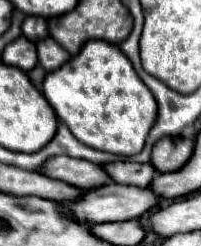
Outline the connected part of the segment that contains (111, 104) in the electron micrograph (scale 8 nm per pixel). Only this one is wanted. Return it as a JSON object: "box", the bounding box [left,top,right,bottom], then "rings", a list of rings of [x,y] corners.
{"box":[42,41,158,157],"rings":[[[88,41],[78,55],[66,61],[60,69],[48,73],[42,93],[58,119],[68,125],[80,143],[124,157],[142,151],[158,113],[152,93],[140,77],[136,77],[128,57],[124,57],[116,45],[104,41]]]}

